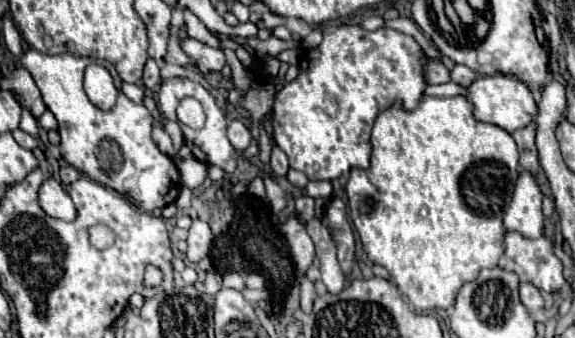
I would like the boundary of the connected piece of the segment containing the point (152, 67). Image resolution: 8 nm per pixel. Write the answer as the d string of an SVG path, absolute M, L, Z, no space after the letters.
M148 60L144 66L144 74L142 74L142 84L146 88L154 88L160 82L160 70L158 64L154 60Z

